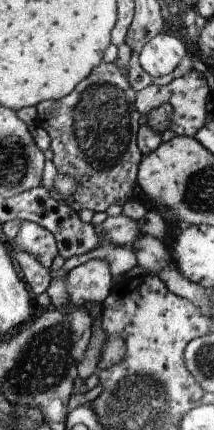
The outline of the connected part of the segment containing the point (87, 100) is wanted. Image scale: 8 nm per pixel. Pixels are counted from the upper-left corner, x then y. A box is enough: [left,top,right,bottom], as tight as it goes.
[35,62,143,212]

